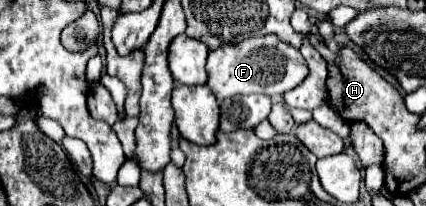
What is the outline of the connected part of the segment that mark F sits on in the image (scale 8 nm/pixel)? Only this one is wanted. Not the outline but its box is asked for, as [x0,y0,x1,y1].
[208,35,308,101]

